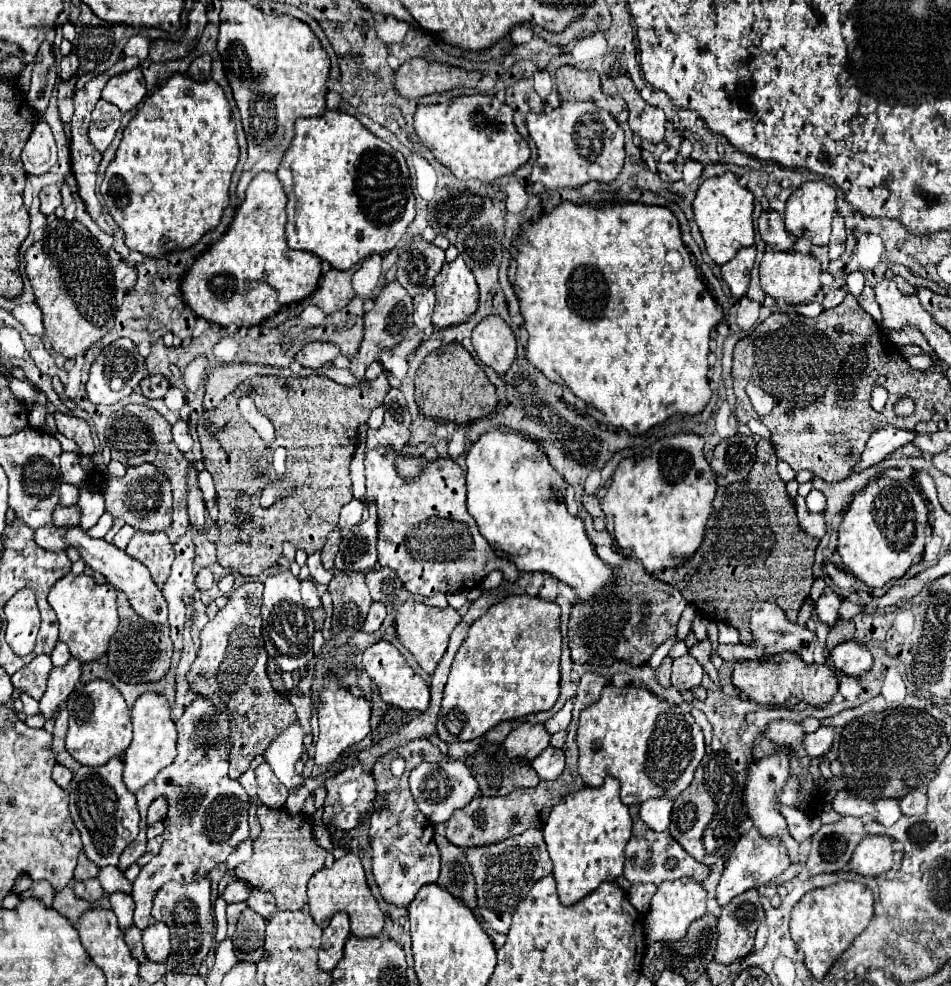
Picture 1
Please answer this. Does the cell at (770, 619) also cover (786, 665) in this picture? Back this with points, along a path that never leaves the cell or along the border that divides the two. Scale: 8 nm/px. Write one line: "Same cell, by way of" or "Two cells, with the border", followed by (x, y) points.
Two cells, with the border (735, 663), (743, 662), (744, 660), (769, 659), (772, 656), (783, 654), (797, 654), (805, 663), (813, 663)

